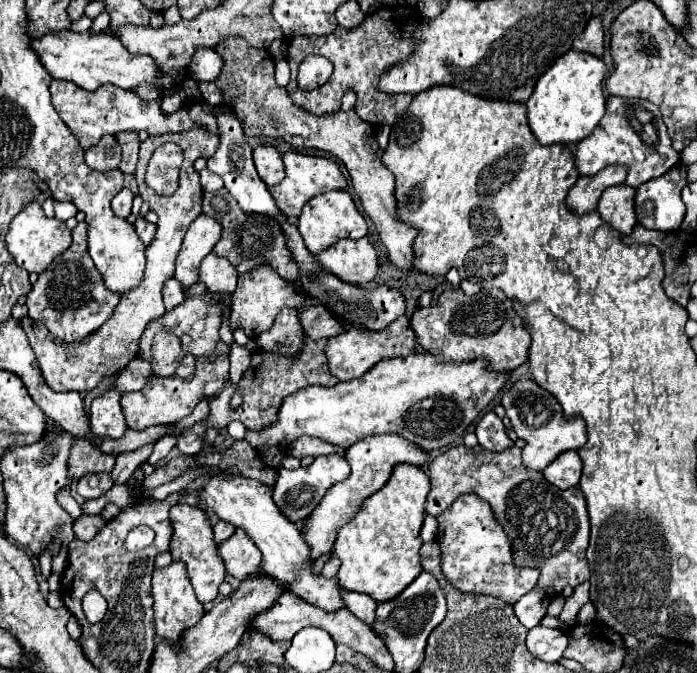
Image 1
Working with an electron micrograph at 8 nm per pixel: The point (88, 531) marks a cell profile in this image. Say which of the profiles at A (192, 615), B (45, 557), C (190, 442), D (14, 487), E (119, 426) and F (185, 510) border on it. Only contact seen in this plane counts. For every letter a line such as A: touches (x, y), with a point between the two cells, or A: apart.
A: apart
B: apart
C: apart
D: touches (72, 529)
E: apart
F: apart

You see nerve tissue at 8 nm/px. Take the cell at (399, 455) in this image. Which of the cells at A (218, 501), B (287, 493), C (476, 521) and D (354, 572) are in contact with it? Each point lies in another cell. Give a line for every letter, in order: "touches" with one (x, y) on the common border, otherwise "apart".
A: touches (306, 542)
B: touches (335, 483)
C: apart
D: touches (370, 495)

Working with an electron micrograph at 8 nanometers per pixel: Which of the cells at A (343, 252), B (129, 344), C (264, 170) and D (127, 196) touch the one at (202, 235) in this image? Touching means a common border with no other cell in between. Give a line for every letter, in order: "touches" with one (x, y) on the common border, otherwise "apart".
A: apart
B: touches (181, 244)
C: apart
D: apart

